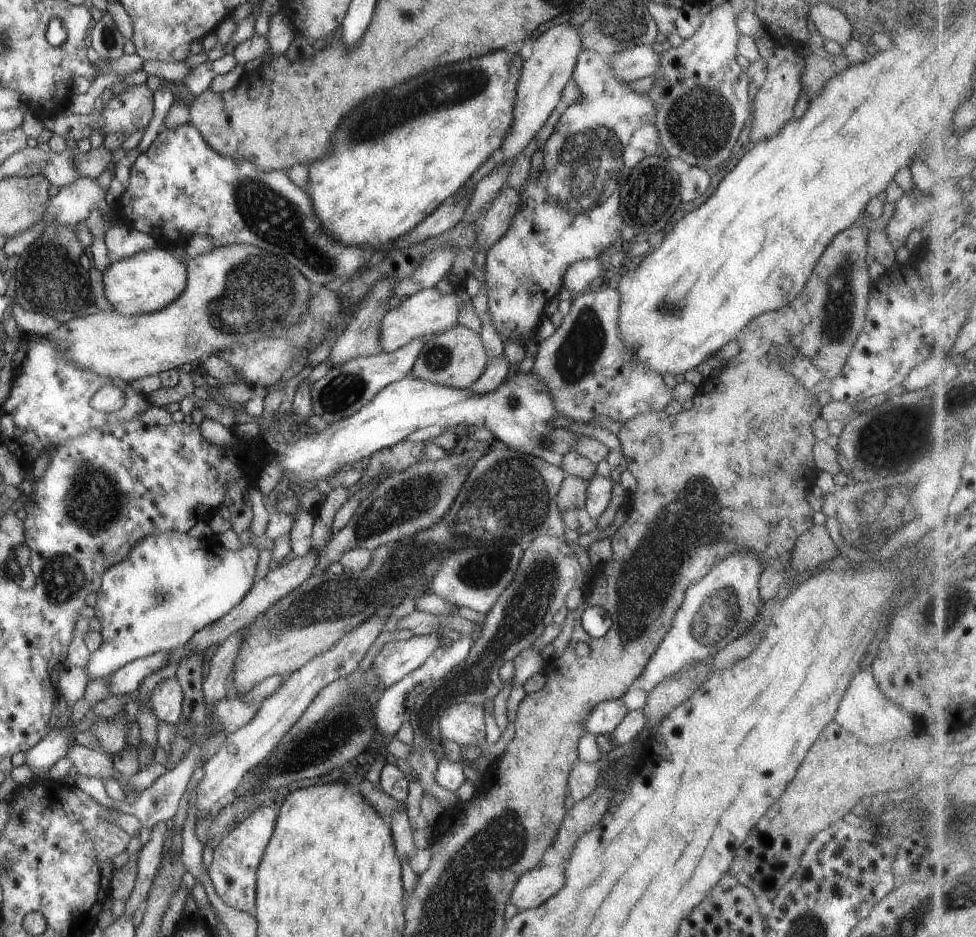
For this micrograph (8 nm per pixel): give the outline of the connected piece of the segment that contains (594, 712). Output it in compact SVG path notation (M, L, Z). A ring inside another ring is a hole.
M619 698L601 700L591 708L589 716L583 720L581 726L584 733L593 734L593 736L609 734L625 714L627 714L627 708Z

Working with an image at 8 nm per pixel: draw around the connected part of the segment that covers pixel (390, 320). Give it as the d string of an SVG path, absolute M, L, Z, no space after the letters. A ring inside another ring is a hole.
M436 288L419 290L401 301L397 307L387 310L379 322L379 353L389 353L429 334L436 335L450 330L456 325L457 314L463 302L456 296L456 291L451 294L441 294Z

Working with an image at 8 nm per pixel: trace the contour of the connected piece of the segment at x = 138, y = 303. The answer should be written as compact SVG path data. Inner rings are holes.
M154 248L143 252L137 252L133 256L112 261L102 272L103 292L109 304L115 312L125 316L135 316L149 312L155 312L171 304L181 290L185 288L185 265L181 264L176 252L170 252L161 248Z

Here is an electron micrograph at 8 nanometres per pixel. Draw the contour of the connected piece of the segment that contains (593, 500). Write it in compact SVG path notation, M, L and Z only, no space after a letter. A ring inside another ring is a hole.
M606 459L597 462L595 466L595 474L588 481L584 502L584 510L593 522L607 508L612 489L611 478L609 477L612 468L607 464Z

